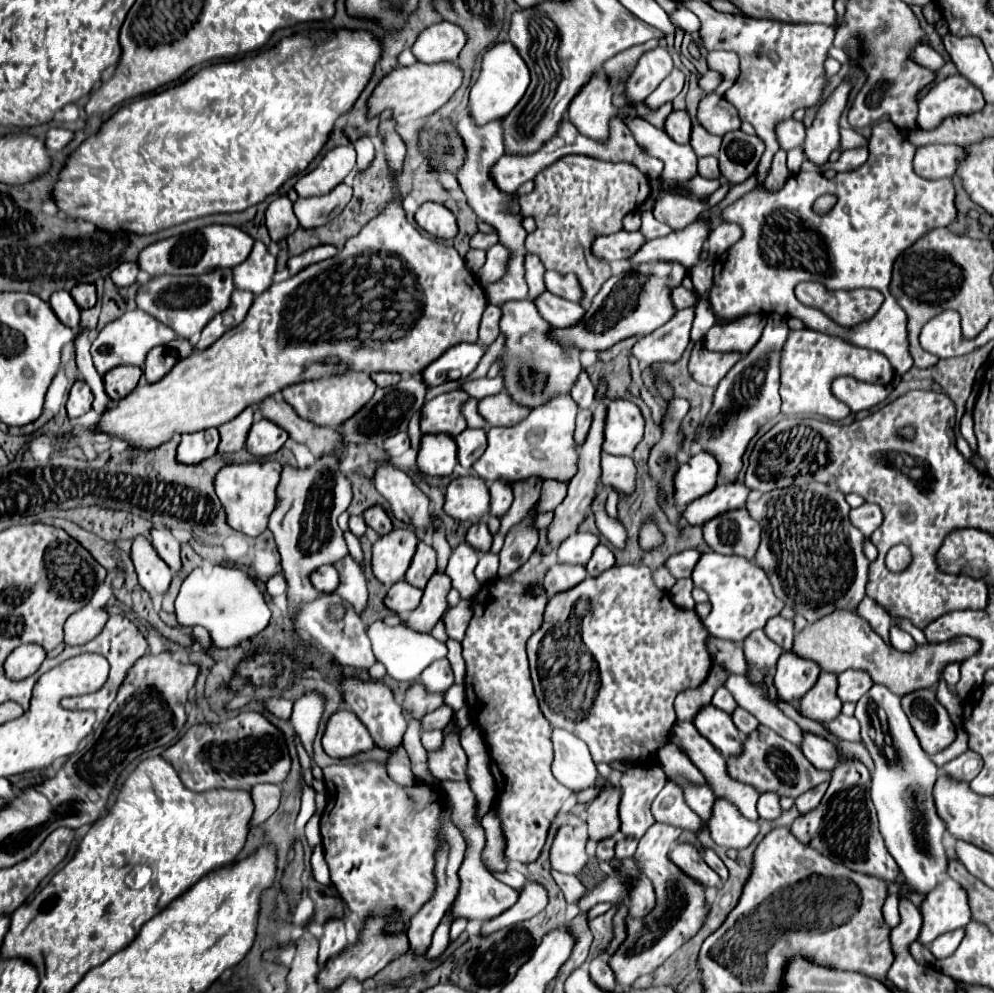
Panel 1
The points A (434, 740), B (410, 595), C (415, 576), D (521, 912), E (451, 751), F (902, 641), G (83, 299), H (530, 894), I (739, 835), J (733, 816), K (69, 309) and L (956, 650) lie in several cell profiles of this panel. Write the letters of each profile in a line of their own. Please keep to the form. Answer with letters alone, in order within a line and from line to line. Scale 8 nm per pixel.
A
B
C
D H
E
F
G
I J
K
L

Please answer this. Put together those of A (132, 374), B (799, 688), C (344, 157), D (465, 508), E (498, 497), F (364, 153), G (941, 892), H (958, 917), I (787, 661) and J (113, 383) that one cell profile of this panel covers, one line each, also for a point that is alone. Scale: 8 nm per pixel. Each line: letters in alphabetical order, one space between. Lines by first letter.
A J
B I
C
D
E
F
G H

